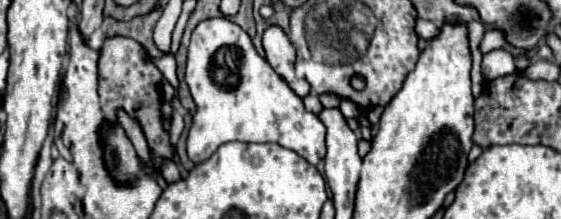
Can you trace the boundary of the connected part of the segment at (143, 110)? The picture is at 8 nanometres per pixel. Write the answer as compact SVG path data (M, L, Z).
M125 36L103 38L103 46L99 54L99 96L101 96L103 114L107 120L117 120L115 110L123 108L131 118L137 118L145 132L155 166L159 166L163 158L173 158L169 134L161 126L161 112L159 112L161 78L163 74L151 60L145 58L145 48L139 42Z

